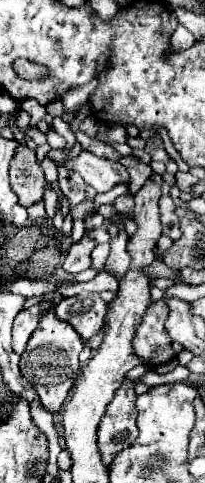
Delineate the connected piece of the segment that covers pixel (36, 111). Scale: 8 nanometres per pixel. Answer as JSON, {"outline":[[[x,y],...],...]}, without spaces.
{"outline":[[[26,99],[21,102],[21,109],[30,114],[29,126],[36,126],[39,120],[46,116],[45,106],[40,105],[35,99]]]}

